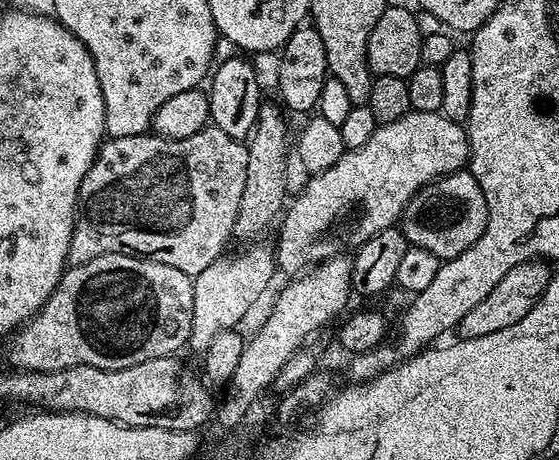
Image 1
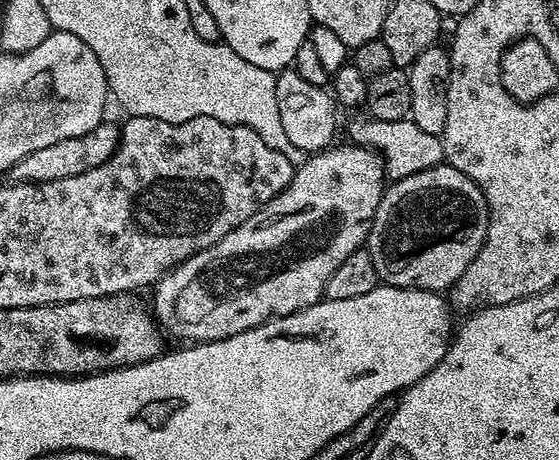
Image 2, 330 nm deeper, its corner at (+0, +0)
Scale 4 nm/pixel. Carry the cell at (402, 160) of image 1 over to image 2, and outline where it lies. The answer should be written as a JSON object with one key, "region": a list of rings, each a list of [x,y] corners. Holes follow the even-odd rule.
{"region":[[[345,142],[341,148],[329,146],[323,152],[317,152],[309,155],[303,165],[297,167],[292,173],[292,181],[270,202],[266,202],[253,216],[246,218],[242,226],[230,230],[226,238],[219,240],[214,246],[194,254],[189,260],[183,260],[177,268],[161,276],[154,285],[156,293],[152,296],[151,311],[154,313],[154,319],[161,329],[169,337],[177,336],[180,342],[207,342],[210,340],[225,340],[234,334],[242,334],[254,326],[264,324],[267,320],[273,320],[275,316],[288,316],[291,312],[300,312],[304,308],[309,308],[311,304],[320,303],[324,296],[324,287],[326,282],[330,282],[330,274],[338,270],[338,266],[345,258],[350,258],[354,250],[358,250],[367,241],[368,232],[372,228],[372,219],[378,210],[380,200],[384,197],[386,191],[386,177],[384,174],[384,162],[379,152],[357,146],[351,142]]]}

